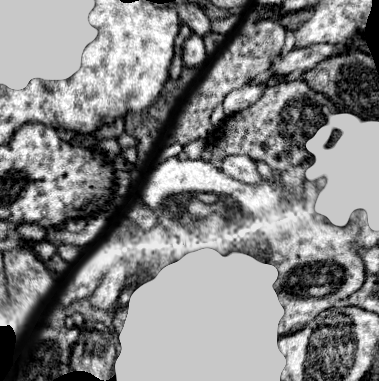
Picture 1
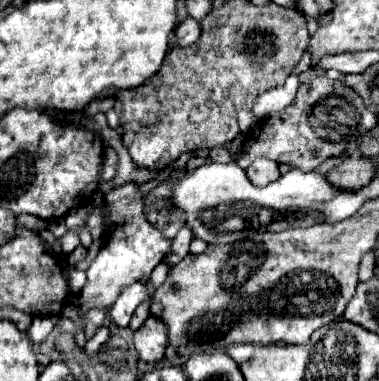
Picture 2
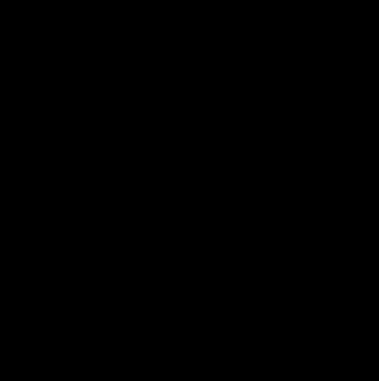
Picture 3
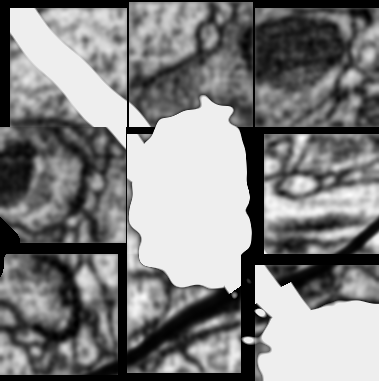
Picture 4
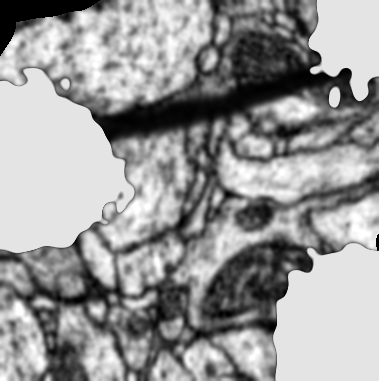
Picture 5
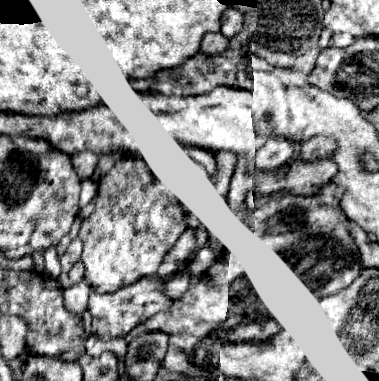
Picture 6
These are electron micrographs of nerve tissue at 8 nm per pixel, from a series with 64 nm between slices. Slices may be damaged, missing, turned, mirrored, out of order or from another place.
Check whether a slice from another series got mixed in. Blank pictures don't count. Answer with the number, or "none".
none

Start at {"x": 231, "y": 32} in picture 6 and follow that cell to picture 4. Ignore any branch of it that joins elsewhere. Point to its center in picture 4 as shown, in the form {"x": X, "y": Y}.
{"x": 222, "y": 10}

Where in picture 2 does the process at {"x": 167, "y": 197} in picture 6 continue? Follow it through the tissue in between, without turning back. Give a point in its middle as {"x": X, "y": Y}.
{"x": 134, "y": 247}

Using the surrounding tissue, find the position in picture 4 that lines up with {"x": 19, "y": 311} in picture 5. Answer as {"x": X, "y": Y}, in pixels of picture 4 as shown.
{"x": 11, "y": 345}

